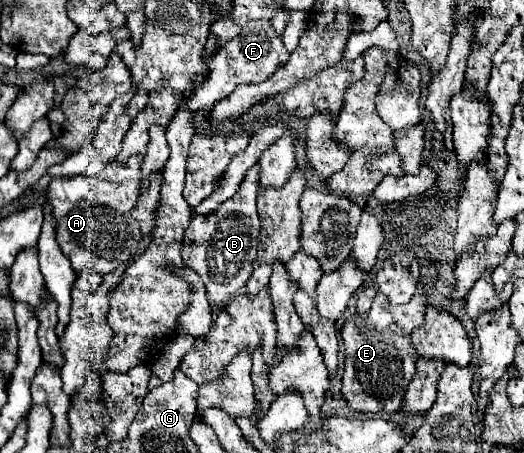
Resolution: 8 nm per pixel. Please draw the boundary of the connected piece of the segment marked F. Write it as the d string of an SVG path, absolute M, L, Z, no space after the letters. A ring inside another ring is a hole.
M252 20L242 28L242 32L234 40L230 40L226 44L226 48L218 50L218 54L214 54L208 60L210 74L208 74L206 84L202 84L196 92L186 96L184 106L192 112L210 110L210 108L214 108L214 104L218 100L230 96L236 90L236 86L258 84L258 82L264 82L266 78L270 78L280 64L288 62L288 58L290 58L290 52L284 48L282 38L274 36L270 22L268 20Z

